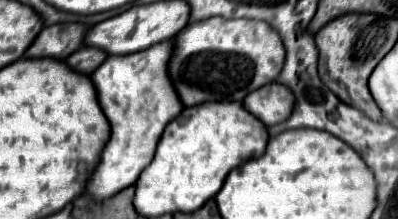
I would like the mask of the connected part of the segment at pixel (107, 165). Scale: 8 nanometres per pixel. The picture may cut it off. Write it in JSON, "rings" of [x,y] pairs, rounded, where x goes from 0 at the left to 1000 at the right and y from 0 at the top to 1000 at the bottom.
{"rings":[[[432,178],[397,196],[367,233],[312,260],[271,260],[231,342],[246,425],[251,498],[276,562],[276,635],[251,699],[251,744],[226,799],[206,890],[256,927],[296,872],[327,854],[352,808],[357,772],[382,735],[392,653],[412,580],[457,507],[457,470],[432,406],[417,333],[417,288],[432,242]]]}

